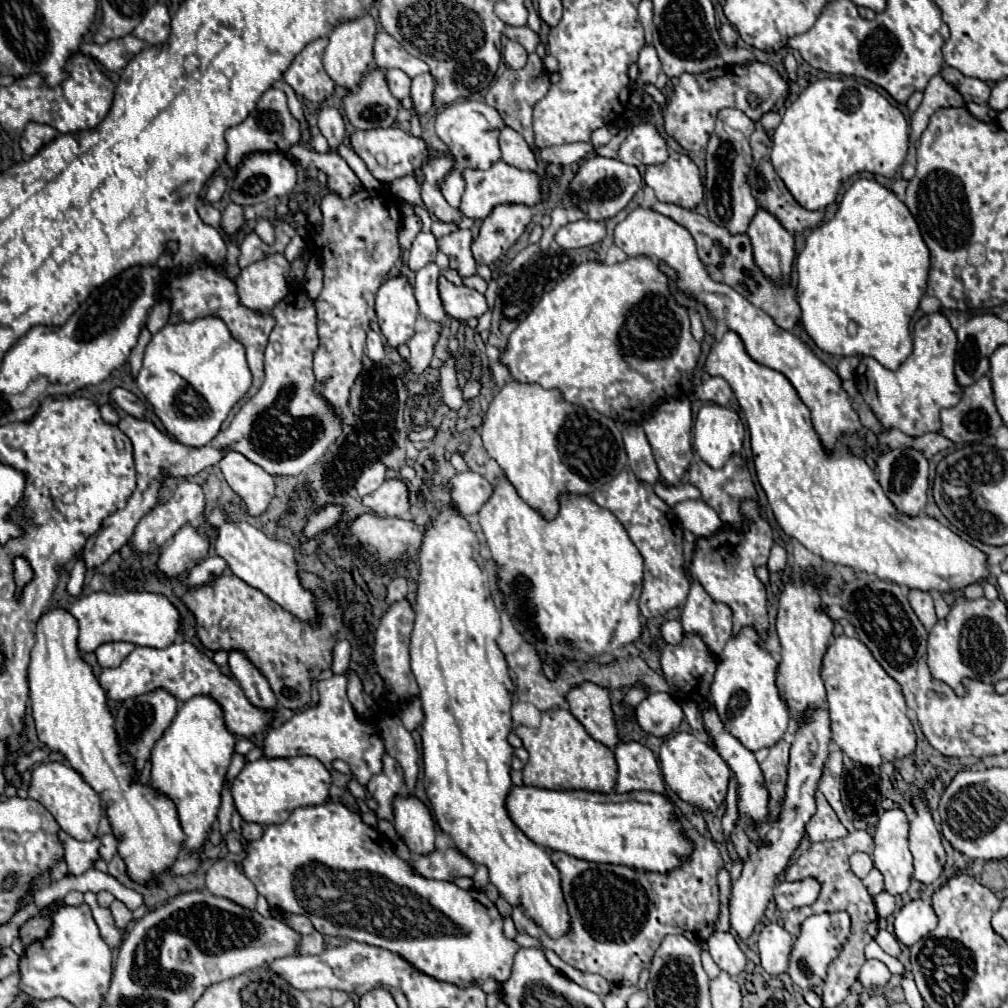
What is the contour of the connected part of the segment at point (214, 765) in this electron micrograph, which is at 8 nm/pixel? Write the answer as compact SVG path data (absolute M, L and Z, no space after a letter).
M195 696L179 706L169 730L157 740L151 752L151 786L157 794L173 800L185 832L183 848L189 852L203 848L209 838L209 830L217 820L221 788L233 750L235 736L223 722L221 706L209 696Z

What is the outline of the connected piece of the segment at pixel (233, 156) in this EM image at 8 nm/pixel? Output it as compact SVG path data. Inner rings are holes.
M269 88L257 102L257 108L241 124L237 124L225 132L225 140L229 146L227 164L233 170L237 170L243 156L247 156L251 152L285 152L291 144L299 142L299 138L301 138L299 122L291 116L291 112L287 108L285 92L277 90L277 88Z

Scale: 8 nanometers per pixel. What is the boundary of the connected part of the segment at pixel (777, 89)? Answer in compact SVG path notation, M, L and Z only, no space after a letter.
M751 62L747 66L727 66L715 68L703 74L683 74L679 84L673 90L673 98L669 106L663 110L665 130L673 136L685 150L703 150L711 130L715 126L715 116L723 108L737 108L745 112L751 120L759 120L767 110L779 110L783 100L789 94L789 82L781 78L771 66L761 62Z

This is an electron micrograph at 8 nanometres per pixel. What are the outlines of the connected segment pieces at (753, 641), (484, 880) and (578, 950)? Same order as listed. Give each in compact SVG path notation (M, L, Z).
M743 628L737 638L731 638L717 658L717 672L709 688L709 700L721 716L725 730L751 752L777 744L789 724L787 704L775 686L777 662L757 640L759 636L753 628Z
M479 866L479 868L475 870L475 876L473 876L471 880L473 880L473 888L483 890L483 888L489 884L489 874L487 874L487 868L485 868L485 866Z
M683 826L681 834L693 842L693 852L679 868L673 868L665 874L659 872L639 874L629 866L595 864L595 862L573 858L563 852L553 852L551 860L561 872L561 886L571 914L571 934L559 940L541 934L541 944L553 950L563 962L571 964L581 972L601 974L603 978L615 982L617 986L637 986L641 970L649 966L653 952L657 950L657 946L667 934L683 934L695 944L705 942L713 934L719 916L719 900L717 900L719 886L715 876L717 876L717 866L721 864L721 854L717 846L709 838L701 836L693 826Z

